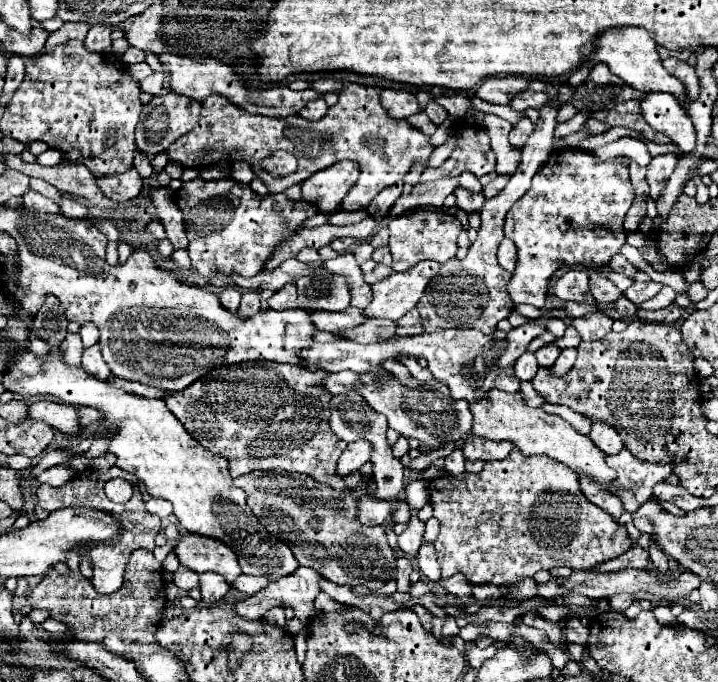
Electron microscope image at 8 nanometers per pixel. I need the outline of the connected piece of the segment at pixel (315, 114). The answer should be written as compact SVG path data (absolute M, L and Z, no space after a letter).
M320 98L320 100L308 102L308 104L300 110L300 116L306 118L306 120L320 120L326 112L328 112L328 106L326 106L326 102Z

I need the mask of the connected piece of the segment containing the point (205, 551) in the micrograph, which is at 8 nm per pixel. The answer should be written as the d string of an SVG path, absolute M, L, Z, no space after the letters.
M184 534L172 552L178 556L182 566L192 568L198 574L218 572L230 584L240 576L236 554L220 540L204 538L198 534Z

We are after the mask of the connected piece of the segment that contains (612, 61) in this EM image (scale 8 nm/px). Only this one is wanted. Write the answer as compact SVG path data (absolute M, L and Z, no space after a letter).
M620 26L620 28L608 28L604 32L600 32L600 36L594 40L594 50L584 58L584 64L580 64L580 68L576 72L570 74L570 84L578 86L584 84L584 80L588 78L588 72L596 66L596 64L608 64L612 74L616 74L618 78L622 78L628 86L644 92L644 90L668 90L670 94L674 94L678 100L686 100L686 90L680 84L678 78L670 76L664 66L662 60L658 56L658 44L654 42L654 38L644 30L644 28L636 28L636 26Z

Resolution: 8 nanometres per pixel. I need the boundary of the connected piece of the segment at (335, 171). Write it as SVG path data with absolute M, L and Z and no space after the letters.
M350 160L332 164L332 168L324 168L316 172L316 176L310 176L302 184L302 200L316 204L318 210L324 214L336 212L340 200L352 188L358 174L360 174L358 164L352 164Z

